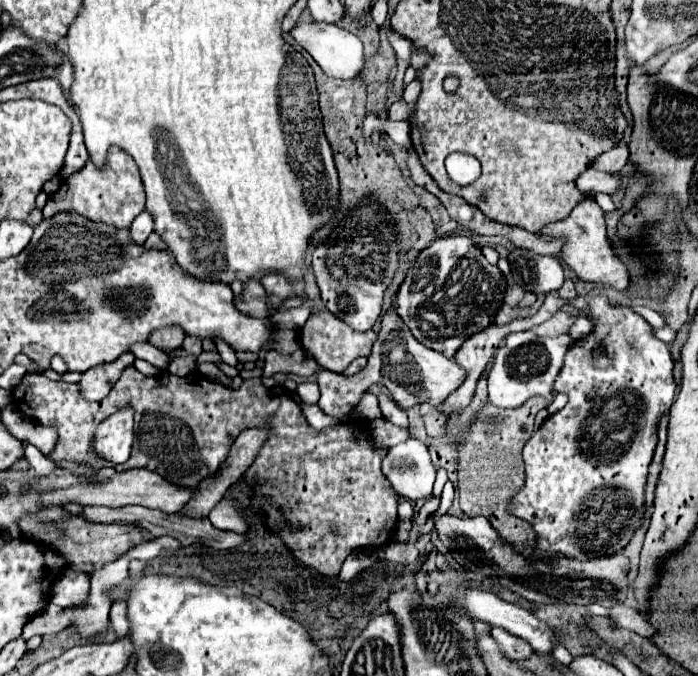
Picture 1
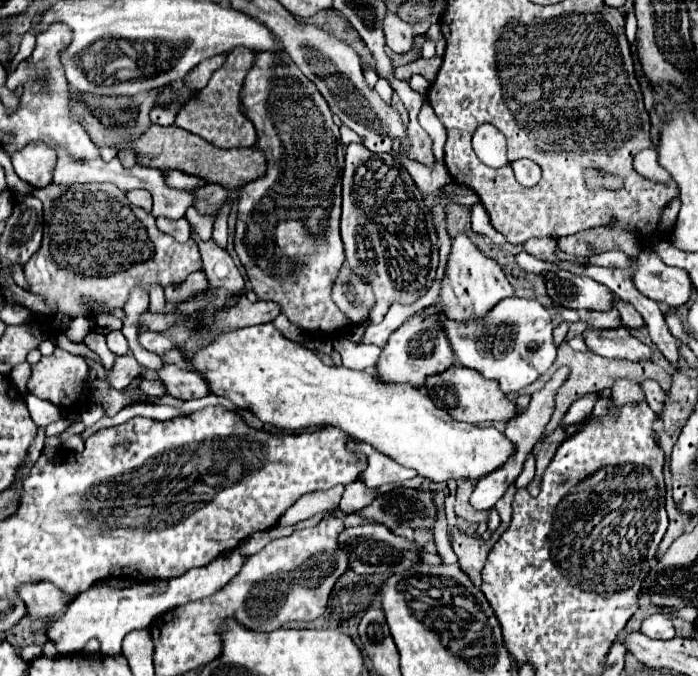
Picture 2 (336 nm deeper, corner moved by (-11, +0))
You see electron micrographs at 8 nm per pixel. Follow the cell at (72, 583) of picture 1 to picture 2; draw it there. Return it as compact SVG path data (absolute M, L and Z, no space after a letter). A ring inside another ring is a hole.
M232 549L232 551L216 557L212 563L198 567L198 569L190 569L182 577L176 577L176 579L154 581L154 583L136 583L134 587L128 587L128 589L112 589L112 587L94 585L92 589L80 593L78 599L74 599L68 605L66 613L60 619L52 621L46 627L46 635L56 645L58 653L62 653L62 655L80 653L90 639L100 641L102 655L118 655L120 643L130 631L150 627L150 623L160 613L166 613L168 609L174 609L184 603L204 599L204 597L216 593L242 569L244 561L246 561L246 557L240 553L240 549Z

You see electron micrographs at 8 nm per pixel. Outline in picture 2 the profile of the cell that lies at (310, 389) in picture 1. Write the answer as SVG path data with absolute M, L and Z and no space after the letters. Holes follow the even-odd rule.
M348 441L348 448L352 451L366 453L368 467L362 473L362 477L364 477L364 485L370 489L376 489L376 487L386 485L386 483L400 483L400 481L412 479L416 475L416 471L402 467L400 463L392 461L388 455L376 451L374 447L366 443Z

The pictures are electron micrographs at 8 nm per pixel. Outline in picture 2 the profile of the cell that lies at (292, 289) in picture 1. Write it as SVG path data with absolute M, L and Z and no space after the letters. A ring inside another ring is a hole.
M284 49L276 53L254 53L254 67L246 75L240 101L242 113L256 127L258 147L268 157L268 171L258 181L252 181L240 189L234 249L248 273L252 289L260 299L280 303L282 313L316 339L322 339L322 335L334 337L352 325L330 299L332 281L344 263L344 245L340 239L344 145L338 139L338 125L332 121L332 111L326 99L294 65Z

